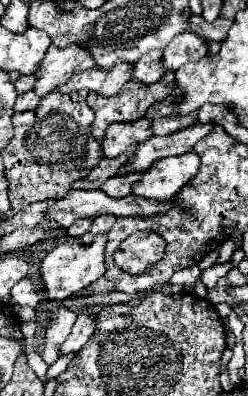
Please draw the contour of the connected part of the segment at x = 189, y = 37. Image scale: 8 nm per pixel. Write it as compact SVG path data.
M185 31L177 35L163 51L163 57L165 57L163 65L167 71L177 71L181 65L189 61L197 61L207 53L209 53L209 41L199 37L193 31Z

